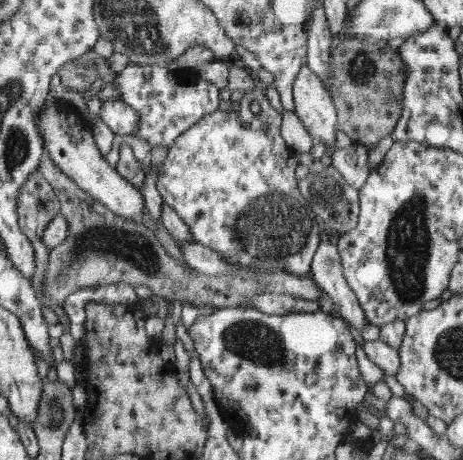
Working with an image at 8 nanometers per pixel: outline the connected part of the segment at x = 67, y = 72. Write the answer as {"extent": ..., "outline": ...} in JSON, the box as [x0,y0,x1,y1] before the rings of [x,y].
{"extent":[61,50,119,95],"outline":[[[94,50],[81,58],[71,60],[61,69],[61,83],[70,90],[87,95],[89,87],[95,79],[101,78],[103,83],[115,83],[119,73],[111,71],[108,59],[100,57]]]}

